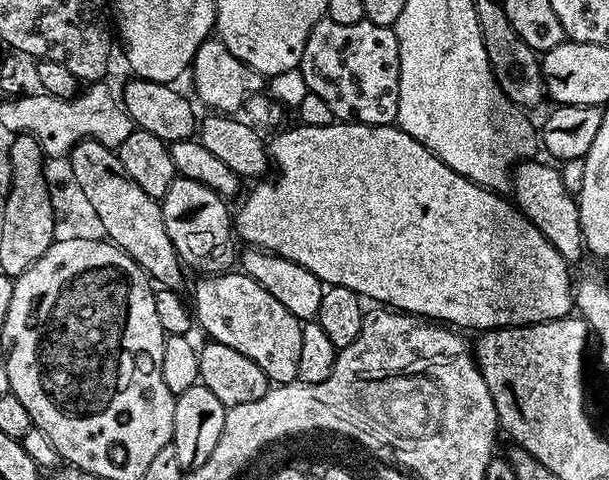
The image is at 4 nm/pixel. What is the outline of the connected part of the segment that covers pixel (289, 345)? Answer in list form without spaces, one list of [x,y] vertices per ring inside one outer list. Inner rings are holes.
[[[230,272],[228,274],[214,274],[201,276],[196,279],[197,287],[193,290],[193,306],[195,322],[198,327],[209,333],[208,337],[219,344],[227,344],[227,348],[235,348],[235,352],[243,352],[247,360],[255,360],[259,368],[269,377],[270,383],[284,384],[297,381],[299,372],[299,348],[303,348],[303,336],[301,335],[302,319],[297,318],[267,288],[254,280],[244,272]]]

